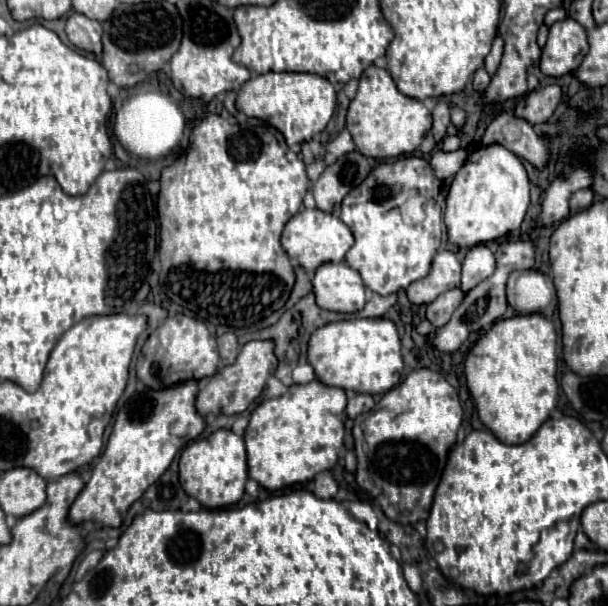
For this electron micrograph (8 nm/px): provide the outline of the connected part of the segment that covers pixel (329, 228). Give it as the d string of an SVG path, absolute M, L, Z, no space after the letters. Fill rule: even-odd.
M300 209L282 231L282 247L290 259L298 261L306 271L318 269L322 263L340 263L344 261L346 251L354 245L354 237L350 229L332 213L324 213L320 209Z

